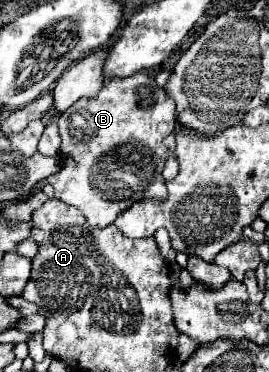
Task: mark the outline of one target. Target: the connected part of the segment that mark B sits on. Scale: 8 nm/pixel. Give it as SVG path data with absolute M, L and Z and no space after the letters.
M137 72L129 78L113 78L105 82L101 92L95 98L81 98L71 108L59 114L57 126L61 134L61 170L47 178L47 182L55 188L55 198L65 204L75 206L91 226L107 226L111 224L121 210L129 206L131 194L133 202L139 198L165 198L167 188L161 178L165 166L165 146L163 138L175 130L177 110L173 100L165 94L161 86L157 86L155 78Z

